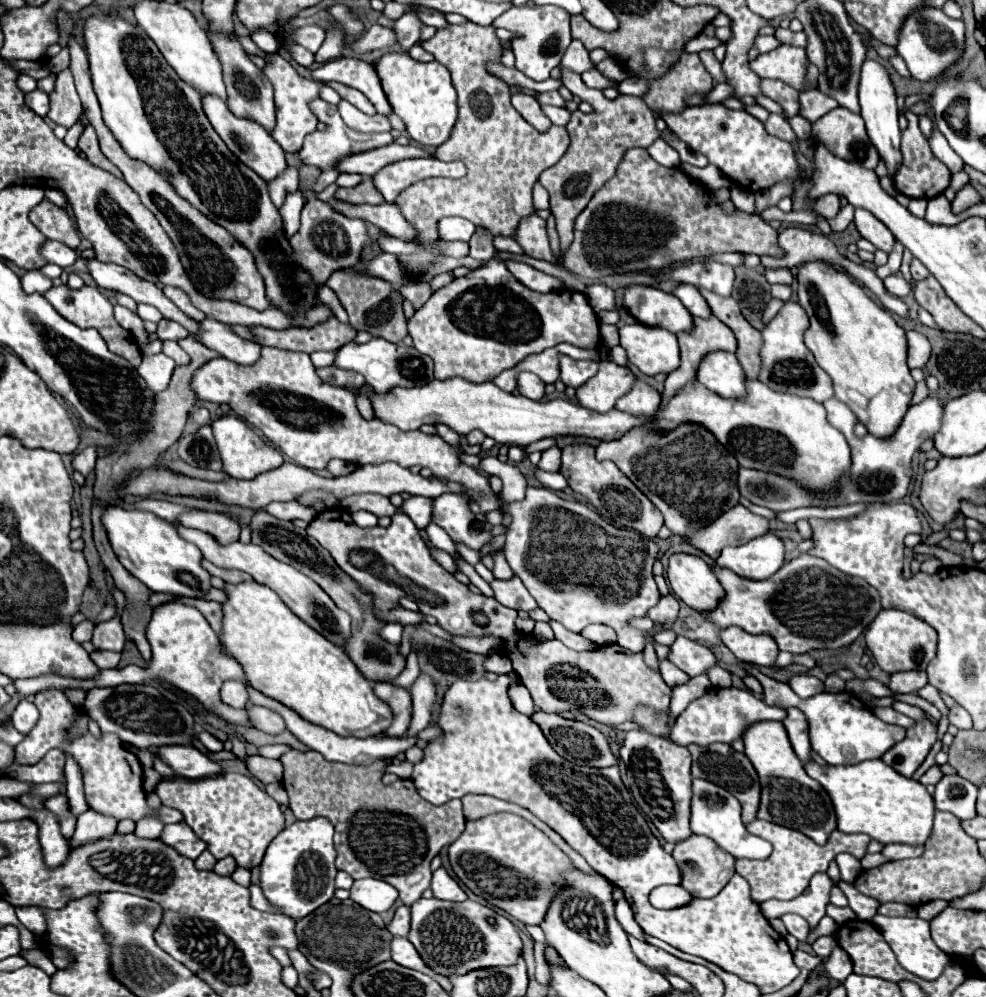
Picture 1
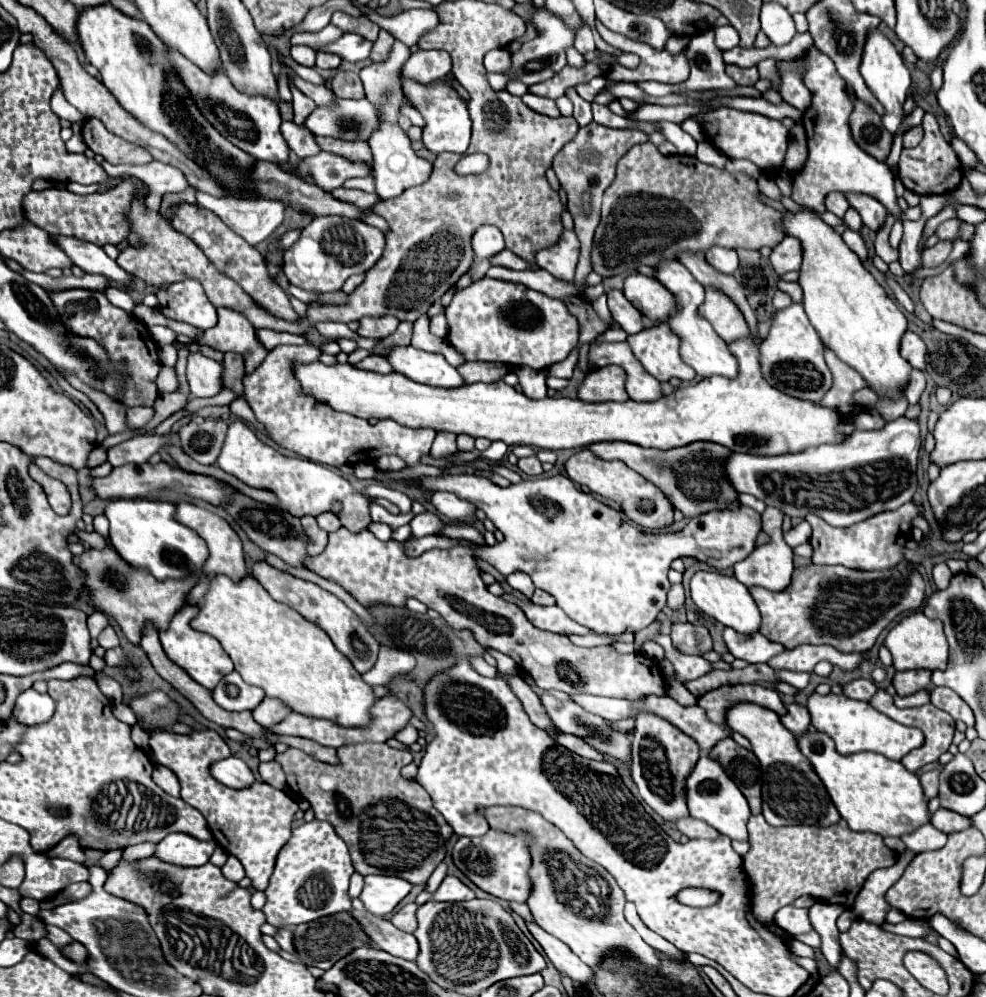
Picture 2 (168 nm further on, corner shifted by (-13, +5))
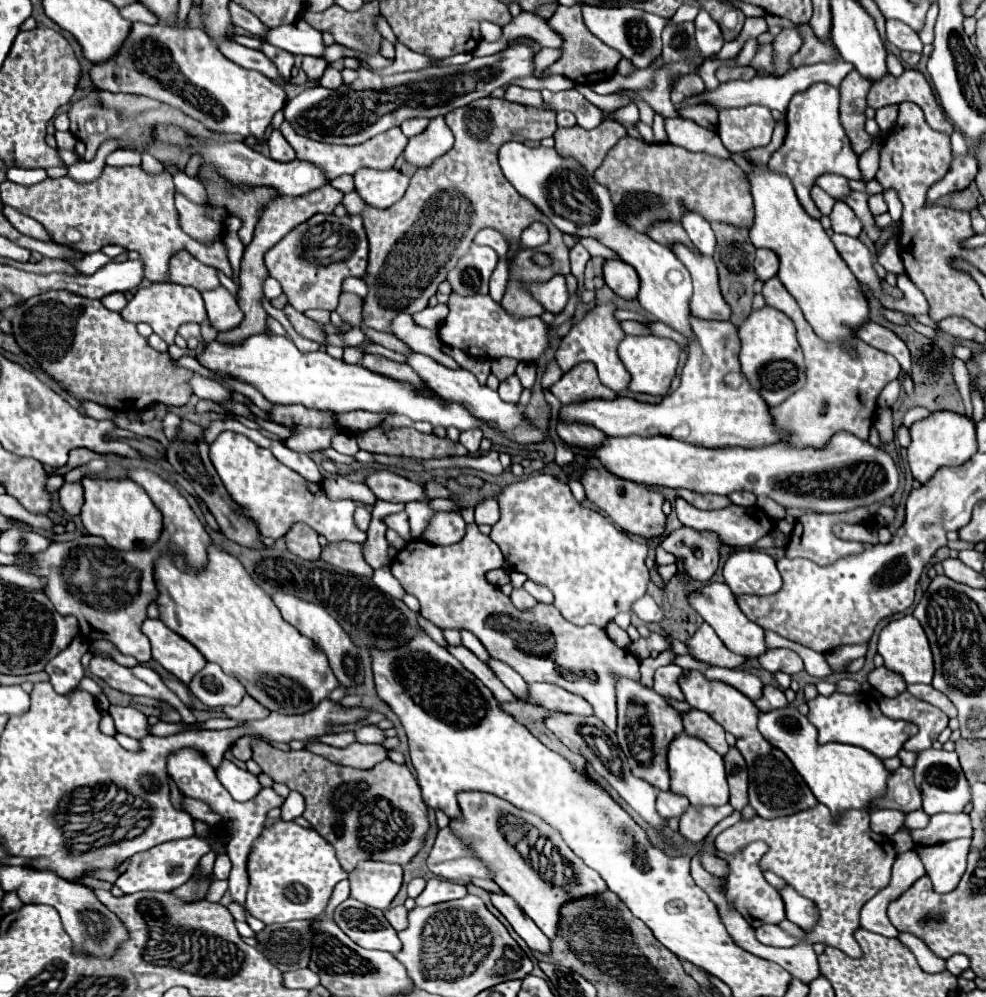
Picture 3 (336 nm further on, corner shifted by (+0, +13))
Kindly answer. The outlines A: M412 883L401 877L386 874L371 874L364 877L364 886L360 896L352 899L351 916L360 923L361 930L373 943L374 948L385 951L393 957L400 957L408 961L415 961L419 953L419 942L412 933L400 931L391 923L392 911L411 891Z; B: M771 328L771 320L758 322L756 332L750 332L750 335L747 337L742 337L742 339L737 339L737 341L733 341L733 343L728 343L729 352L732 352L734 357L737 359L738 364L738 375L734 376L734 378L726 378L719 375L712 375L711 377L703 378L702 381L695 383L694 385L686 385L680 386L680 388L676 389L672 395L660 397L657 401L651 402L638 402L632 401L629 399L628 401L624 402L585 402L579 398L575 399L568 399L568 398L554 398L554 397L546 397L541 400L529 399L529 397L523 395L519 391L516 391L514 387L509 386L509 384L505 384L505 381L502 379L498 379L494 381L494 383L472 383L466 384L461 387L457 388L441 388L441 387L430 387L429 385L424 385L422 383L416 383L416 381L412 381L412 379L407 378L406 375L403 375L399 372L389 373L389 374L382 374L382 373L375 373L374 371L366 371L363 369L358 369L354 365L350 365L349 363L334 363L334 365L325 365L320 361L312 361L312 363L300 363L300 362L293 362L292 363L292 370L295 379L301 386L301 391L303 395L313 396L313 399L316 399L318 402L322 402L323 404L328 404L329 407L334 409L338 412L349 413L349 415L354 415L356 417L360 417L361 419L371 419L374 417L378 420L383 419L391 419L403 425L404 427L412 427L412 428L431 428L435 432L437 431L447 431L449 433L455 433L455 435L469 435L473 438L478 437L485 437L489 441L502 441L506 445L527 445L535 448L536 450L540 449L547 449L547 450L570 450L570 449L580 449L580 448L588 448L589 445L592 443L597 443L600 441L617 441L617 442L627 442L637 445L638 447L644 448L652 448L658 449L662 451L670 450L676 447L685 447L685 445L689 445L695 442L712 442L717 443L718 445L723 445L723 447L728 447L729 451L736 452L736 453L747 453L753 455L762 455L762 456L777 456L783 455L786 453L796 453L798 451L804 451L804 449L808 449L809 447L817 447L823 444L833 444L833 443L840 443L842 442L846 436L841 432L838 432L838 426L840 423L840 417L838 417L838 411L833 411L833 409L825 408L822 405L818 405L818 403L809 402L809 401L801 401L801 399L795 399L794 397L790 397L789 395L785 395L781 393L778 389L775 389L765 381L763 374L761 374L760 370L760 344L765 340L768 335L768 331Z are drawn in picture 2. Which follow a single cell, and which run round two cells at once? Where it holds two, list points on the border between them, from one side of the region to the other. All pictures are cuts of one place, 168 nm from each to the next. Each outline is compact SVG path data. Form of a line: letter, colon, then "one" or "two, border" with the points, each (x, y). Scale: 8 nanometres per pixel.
A: two, border (358, 897), (368, 910), (378, 916), (388, 917)
B: one

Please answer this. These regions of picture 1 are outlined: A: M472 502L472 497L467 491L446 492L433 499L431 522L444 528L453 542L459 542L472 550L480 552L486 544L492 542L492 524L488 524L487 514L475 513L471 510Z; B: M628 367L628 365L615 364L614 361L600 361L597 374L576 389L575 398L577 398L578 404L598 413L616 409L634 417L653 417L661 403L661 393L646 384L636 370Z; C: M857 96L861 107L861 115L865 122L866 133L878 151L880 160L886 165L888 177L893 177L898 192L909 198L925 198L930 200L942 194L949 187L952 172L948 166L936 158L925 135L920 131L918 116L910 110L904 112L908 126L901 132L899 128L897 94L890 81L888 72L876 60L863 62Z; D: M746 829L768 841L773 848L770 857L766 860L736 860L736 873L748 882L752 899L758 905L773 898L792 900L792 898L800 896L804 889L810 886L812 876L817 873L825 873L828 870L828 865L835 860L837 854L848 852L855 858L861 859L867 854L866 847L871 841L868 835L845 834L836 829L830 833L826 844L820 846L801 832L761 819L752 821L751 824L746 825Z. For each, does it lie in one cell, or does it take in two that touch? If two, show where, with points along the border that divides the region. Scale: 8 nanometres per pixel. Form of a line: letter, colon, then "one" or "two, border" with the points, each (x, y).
A: one
B: two, border (640, 378), (614, 404), (615, 408)
C: two, border (901, 132), (900, 154), (902, 156), (902, 163), (892, 176)
D: one

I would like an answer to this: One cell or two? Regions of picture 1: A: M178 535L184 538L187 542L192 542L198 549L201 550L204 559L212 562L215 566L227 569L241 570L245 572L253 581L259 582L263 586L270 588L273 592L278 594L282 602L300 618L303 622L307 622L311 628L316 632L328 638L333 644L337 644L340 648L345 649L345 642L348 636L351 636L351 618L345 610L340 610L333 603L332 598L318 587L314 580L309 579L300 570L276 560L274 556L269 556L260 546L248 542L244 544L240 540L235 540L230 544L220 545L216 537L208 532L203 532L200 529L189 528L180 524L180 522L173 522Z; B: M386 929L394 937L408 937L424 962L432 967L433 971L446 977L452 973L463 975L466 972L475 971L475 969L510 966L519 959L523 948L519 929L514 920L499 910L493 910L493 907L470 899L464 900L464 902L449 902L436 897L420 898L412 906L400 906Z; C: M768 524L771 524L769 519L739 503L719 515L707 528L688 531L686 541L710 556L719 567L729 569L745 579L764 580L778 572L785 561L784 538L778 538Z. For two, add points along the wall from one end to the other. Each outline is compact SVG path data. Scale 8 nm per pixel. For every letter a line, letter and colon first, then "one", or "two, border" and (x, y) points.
A: one
B: two, border (409, 906), (410, 927), (407, 936)
C: two, border (770, 530), (752, 537), (744, 543), (726, 546), (715, 560)

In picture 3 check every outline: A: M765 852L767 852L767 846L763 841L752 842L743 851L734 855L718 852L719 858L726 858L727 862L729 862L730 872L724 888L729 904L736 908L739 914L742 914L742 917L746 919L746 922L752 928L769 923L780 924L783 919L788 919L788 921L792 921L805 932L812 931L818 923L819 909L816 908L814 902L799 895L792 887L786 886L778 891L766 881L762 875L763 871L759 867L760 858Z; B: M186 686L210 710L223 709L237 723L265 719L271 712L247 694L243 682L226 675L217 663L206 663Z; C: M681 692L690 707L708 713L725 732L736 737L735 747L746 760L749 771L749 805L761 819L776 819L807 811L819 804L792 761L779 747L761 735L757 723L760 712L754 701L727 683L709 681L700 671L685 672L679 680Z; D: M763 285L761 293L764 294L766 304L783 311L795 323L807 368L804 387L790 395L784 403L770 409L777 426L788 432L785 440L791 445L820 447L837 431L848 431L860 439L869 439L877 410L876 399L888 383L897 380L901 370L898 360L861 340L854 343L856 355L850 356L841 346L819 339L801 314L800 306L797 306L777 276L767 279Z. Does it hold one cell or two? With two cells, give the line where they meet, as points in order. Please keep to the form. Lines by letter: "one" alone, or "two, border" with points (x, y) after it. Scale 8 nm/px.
A: two, border (779, 891), (783, 905), (786, 918)
B: two, border (246, 693), (235, 704), (226, 705), (222, 708)
C: one
D: one

